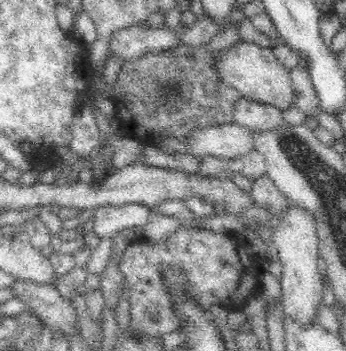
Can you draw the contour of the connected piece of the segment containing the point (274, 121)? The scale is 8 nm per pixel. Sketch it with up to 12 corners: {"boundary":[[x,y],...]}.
{"boundary":[[244,98],[232,123],[251,132],[284,126],[281,110]]}

